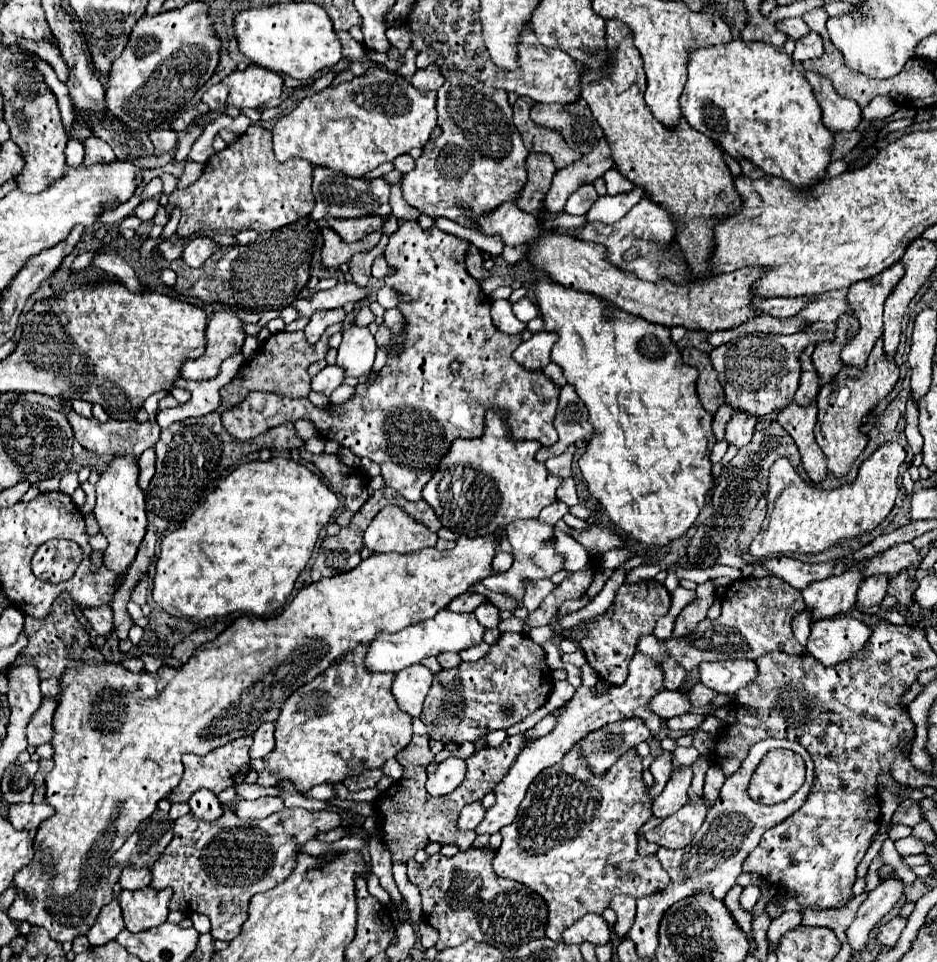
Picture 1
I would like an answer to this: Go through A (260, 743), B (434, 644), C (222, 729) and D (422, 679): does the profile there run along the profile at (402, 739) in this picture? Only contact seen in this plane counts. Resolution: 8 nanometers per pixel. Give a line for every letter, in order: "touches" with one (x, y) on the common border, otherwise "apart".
A: touches (274, 740)
B: touches (372, 671)
C: touches (316, 676)
D: touches (396, 699)

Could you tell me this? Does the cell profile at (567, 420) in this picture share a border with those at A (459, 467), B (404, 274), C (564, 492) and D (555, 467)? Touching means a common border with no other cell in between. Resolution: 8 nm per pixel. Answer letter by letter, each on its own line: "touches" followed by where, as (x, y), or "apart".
A: touches (534, 455)
B: touches (554, 423)
C: apart
D: touches (560, 453)

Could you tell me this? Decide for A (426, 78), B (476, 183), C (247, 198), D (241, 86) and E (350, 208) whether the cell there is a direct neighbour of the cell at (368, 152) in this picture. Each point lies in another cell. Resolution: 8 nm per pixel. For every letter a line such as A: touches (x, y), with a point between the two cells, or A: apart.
A: touches (414, 87)
B: touches (435, 108)
C: touches (287, 160)
D: apart
E: touches (338, 171)

